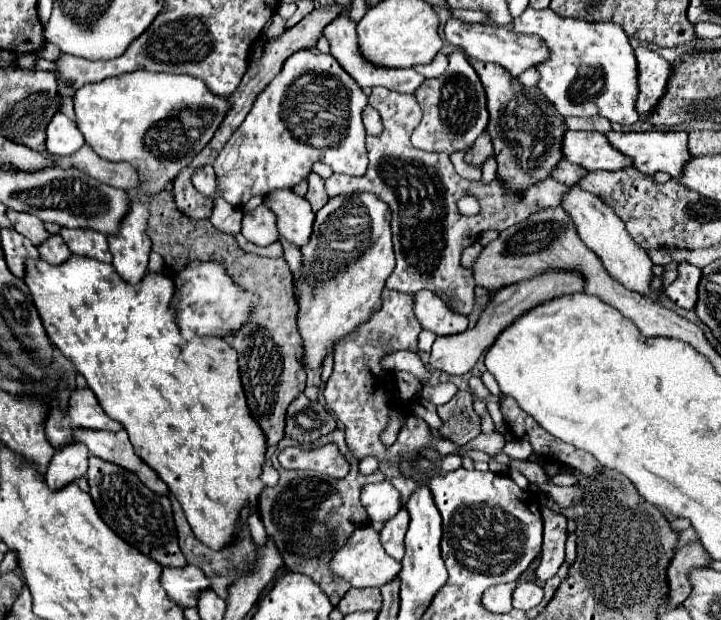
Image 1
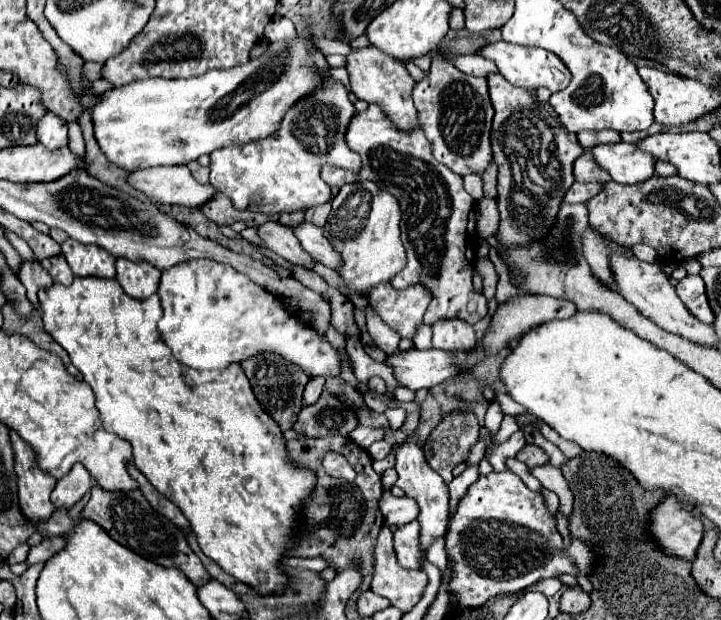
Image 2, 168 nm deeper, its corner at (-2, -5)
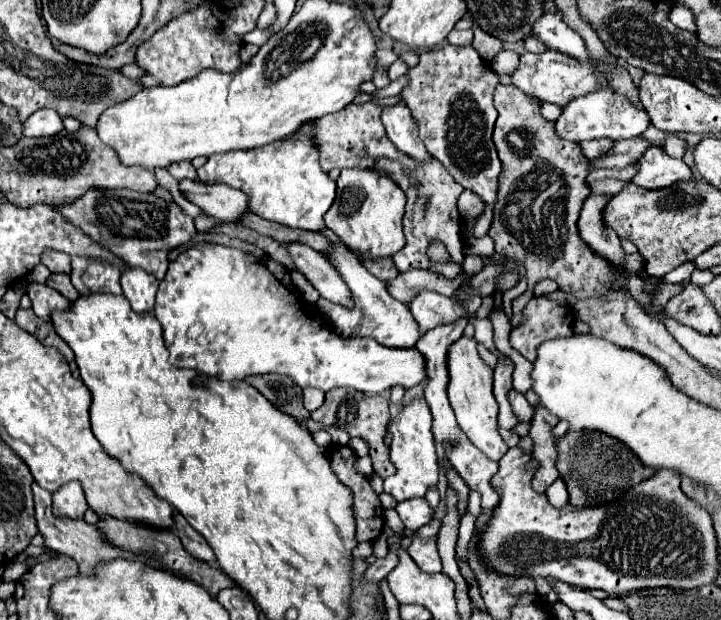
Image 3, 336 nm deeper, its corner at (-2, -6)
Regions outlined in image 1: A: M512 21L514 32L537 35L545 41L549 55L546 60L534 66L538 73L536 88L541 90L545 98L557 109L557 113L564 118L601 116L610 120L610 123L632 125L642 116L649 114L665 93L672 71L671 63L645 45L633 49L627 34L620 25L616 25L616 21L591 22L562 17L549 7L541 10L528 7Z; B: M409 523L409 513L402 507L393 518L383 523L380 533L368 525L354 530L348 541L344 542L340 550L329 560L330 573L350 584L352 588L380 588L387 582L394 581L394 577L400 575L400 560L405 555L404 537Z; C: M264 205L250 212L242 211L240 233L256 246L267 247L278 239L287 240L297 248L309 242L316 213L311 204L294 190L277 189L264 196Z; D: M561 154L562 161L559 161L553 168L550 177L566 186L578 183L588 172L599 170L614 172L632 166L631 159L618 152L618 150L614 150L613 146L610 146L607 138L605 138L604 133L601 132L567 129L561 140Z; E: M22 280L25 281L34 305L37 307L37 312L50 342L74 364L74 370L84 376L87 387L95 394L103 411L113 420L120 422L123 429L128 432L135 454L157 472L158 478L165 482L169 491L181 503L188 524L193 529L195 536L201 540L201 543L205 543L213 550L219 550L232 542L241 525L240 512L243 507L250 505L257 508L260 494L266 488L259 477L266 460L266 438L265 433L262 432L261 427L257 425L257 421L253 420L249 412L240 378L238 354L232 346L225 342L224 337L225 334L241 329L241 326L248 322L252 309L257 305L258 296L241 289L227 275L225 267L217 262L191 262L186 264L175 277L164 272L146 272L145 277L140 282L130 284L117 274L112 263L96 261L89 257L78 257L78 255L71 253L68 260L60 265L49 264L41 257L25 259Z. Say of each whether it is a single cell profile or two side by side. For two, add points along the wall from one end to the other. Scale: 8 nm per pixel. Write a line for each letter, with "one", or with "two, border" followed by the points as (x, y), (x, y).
A: two, border (633, 49), (632, 52), (637, 70), (637, 93), (634, 106), (640, 117)
B: two, border (379, 533), (379, 541), (384, 551), (399, 561)
C: two, border (263, 206), (265, 205), (274, 215), (276, 229), (280, 238)
D: two, border (562, 159), (564, 158), (571, 163), (575, 163), (587, 172)
E: two, border (173, 277), (176, 298), (172, 305), (181, 335), (186, 340), (208, 334), (223, 337)

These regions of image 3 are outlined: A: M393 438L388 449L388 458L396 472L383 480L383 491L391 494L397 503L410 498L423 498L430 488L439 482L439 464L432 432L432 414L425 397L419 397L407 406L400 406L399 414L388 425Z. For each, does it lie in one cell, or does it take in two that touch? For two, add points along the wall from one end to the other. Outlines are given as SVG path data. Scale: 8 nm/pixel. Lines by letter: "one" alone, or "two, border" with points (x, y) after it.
A: one

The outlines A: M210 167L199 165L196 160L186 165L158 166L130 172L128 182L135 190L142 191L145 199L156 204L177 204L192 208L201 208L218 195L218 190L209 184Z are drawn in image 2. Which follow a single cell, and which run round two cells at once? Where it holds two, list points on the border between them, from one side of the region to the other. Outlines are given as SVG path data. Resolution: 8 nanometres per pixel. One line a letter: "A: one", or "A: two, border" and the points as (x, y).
A: two, border (186, 165), (190, 174), (196, 180), (208, 184)

